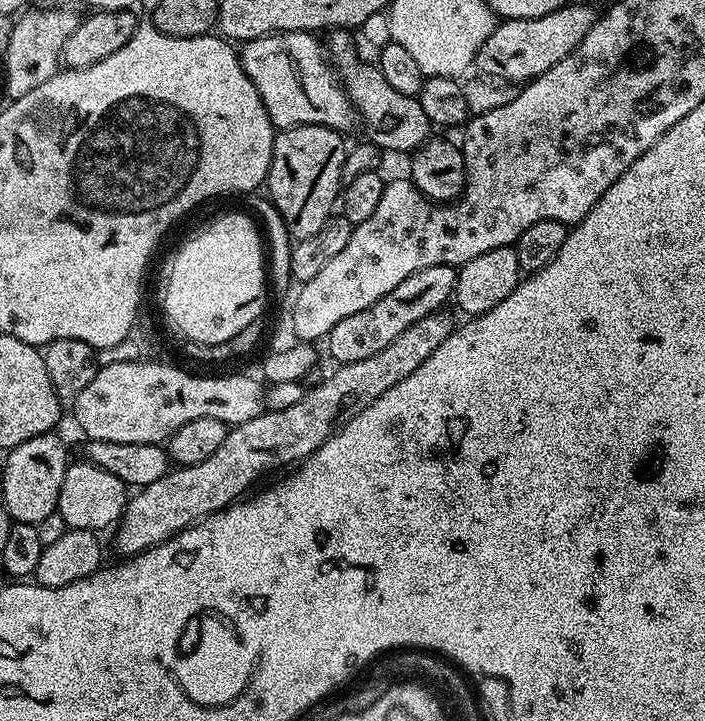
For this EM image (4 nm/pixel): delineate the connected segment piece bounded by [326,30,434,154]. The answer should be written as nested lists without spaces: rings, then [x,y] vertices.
[[[336,30],[331,33],[332,36],[329,40],[326,40],[326,52],[330,57],[331,63],[334,65],[335,71],[338,73],[349,98],[352,100],[352,104],[356,107],[358,113],[359,123],[364,124],[364,128],[368,131],[367,139],[371,143],[376,144],[385,153],[388,152],[405,152],[405,154],[411,154],[416,151],[420,145],[425,144],[433,135],[434,125],[431,120],[428,119],[426,110],[422,110],[419,99],[415,96],[404,96],[398,93],[390,86],[389,82],[386,82],[386,78],[379,71],[376,66],[371,63],[363,64],[362,61],[356,57],[356,44],[352,41],[353,33],[348,30]]]

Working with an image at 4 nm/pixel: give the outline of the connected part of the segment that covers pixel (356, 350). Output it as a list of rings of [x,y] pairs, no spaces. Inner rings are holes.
[[[451,264],[426,266],[426,270],[418,270],[406,278],[406,282],[398,282],[390,294],[378,298],[374,306],[366,306],[366,310],[358,310],[358,314],[350,314],[334,326],[326,337],[328,352],[336,359],[337,365],[350,362],[362,362],[362,358],[370,358],[378,354],[378,350],[386,350],[398,334],[410,330],[418,318],[426,318],[426,314],[441,311],[444,304],[453,299],[456,290],[456,268]]]

